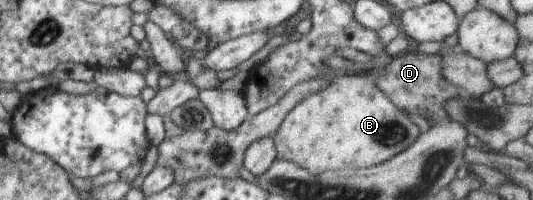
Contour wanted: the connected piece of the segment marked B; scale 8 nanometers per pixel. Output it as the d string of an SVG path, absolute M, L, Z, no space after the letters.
M349 72L345 76L334 77L334 81L327 88L308 95L295 105L272 138L277 151L276 158L294 162L311 174L320 175L324 172L340 170L344 166L352 166L356 169L378 166L409 148L418 139L420 133L408 113L398 109L387 95L376 87L375 82Z

